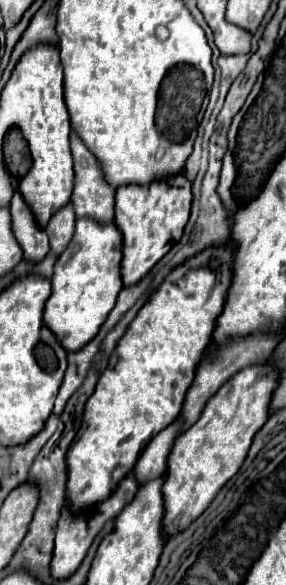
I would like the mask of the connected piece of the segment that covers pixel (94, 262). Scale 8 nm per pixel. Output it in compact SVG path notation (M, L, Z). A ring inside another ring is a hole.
M78 218L76 232L68 248L58 256L52 274L52 294L46 302L44 322L58 334L66 350L78 350L94 338L106 314L114 308L118 290L122 290L120 262L122 262L122 232L114 222L102 226L92 218Z

